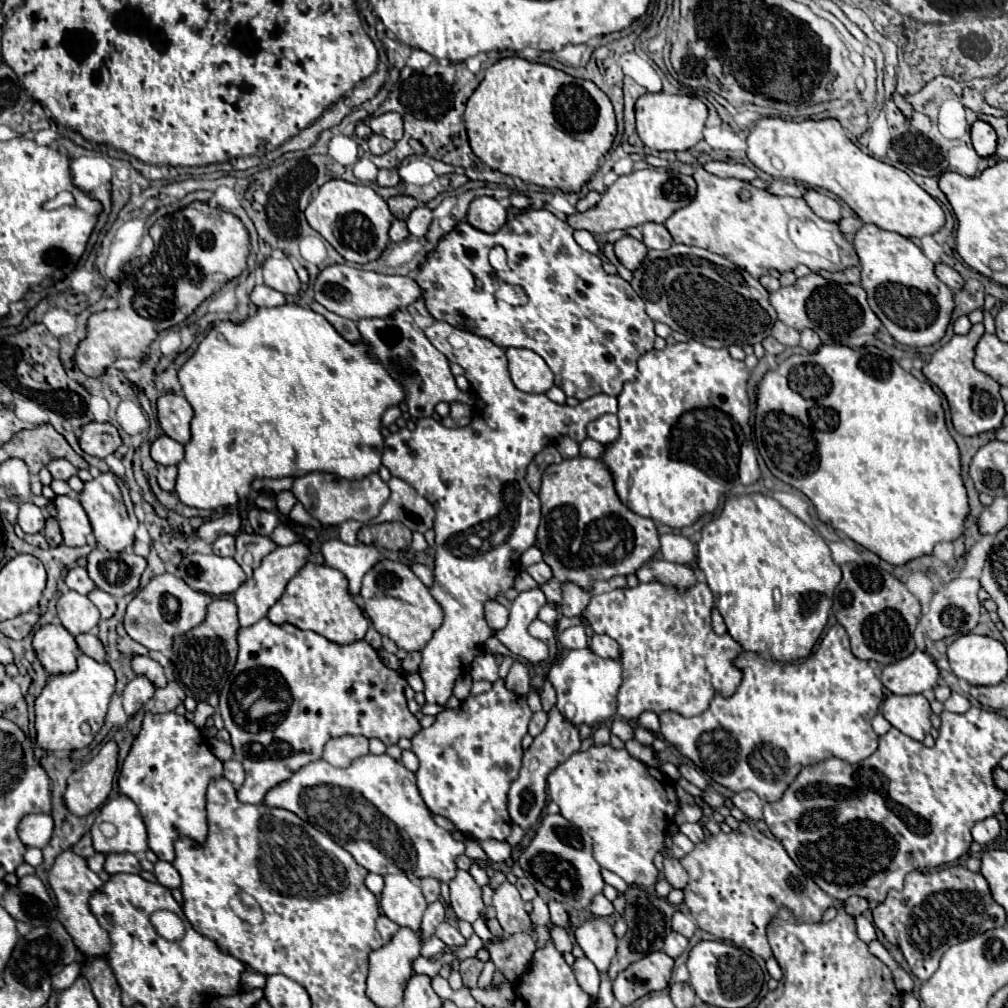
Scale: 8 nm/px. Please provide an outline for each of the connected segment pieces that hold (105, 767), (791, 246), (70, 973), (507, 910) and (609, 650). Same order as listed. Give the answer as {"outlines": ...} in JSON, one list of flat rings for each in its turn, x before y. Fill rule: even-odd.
{"outlines":[[[106,742,104,748,90,762,82,764,72,772,64,790,64,806,74,816,82,818,104,804,112,790,116,756,118,746,114,742]],[[696,166,694,180,698,188,692,202,676,210,664,224,676,244,700,246,714,254,720,254,754,278,768,274,770,268,782,274,786,270,794,270,798,264,806,264,812,272,818,272,820,262,814,262,814,254,800,250,788,234,788,226,792,220,804,220,804,222,810,220,816,226,822,226,824,230,832,232,836,244,840,246,840,258,844,268,858,266,858,256,850,240,840,232,840,226,836,222,826,222,818,218,802,198,772,196,764,190,750,186,748,182,736,178,718,178,714,174,708,174,702,166],[742,188,750,190,750,200,740,200,738,194]],[[72,962,62,972,58,972,56,976,52,976,52,986,54,986,54,990,60,992,60,990,68,988,78,976,80,976,80,964,78,962]],[[504,882,494,890,494,908,498,922,508,934,526,932,528,926,532,924,524,910,524,900,520,898,516,886,510,882]],[[594,634,590,638,590,646,588,646,594,654,598,654,600,658,606,658,606,660,614,660,620,657,620,647,616,640,612,640,610,636,600,636,600,634]]]}

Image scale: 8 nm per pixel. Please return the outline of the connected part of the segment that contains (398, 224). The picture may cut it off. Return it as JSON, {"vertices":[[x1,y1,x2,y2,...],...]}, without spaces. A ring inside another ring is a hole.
{"vertices":[[394,220,392,226,390,226,390,240,392,240,394,244,398,244,398,242,406,240,408,236,410,236,410,232,408,232,408,228,406,228,406,222,404,222,404,220]]}

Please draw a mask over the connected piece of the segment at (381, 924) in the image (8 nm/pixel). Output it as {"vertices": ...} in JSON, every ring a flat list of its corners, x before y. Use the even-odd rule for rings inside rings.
{"vertices":[[380,914,380,918,376,920,376,928,378,928,378,932,380,932,380,936,382,936,382,940,384,942,388,942,390,938,392,938,392,934,400,928,396,922,392,922,390,918,386,918,384,914]]}

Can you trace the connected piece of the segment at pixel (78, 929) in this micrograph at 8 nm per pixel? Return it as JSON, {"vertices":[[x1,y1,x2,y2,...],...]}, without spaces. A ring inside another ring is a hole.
{"vertices":[[68,850,68,852,62,852,60,856,56,856,56,862,54,862,52,870,48,872,48,882,50,882,50,888,54,890,54,896,56,896,56,902,58,902,58,914,56,914,56,918,62,922,62,926,66,928,66,932,72,936,76,948,86,958,90,958,90,960,106,956,110,952,110,938,98,926,98,920,88,910,88,898,90,898,90,894,96,892,104,884,98,878,98,874,94,874,86,866,86,860,82,856,78,856,72,850]]}

